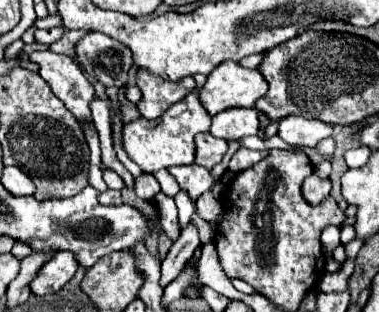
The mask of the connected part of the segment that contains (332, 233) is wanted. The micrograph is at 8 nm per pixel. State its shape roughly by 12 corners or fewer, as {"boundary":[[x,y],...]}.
{"boundary":[[325,228],[321,234],[325,256],[341,244],[339,228]]}

